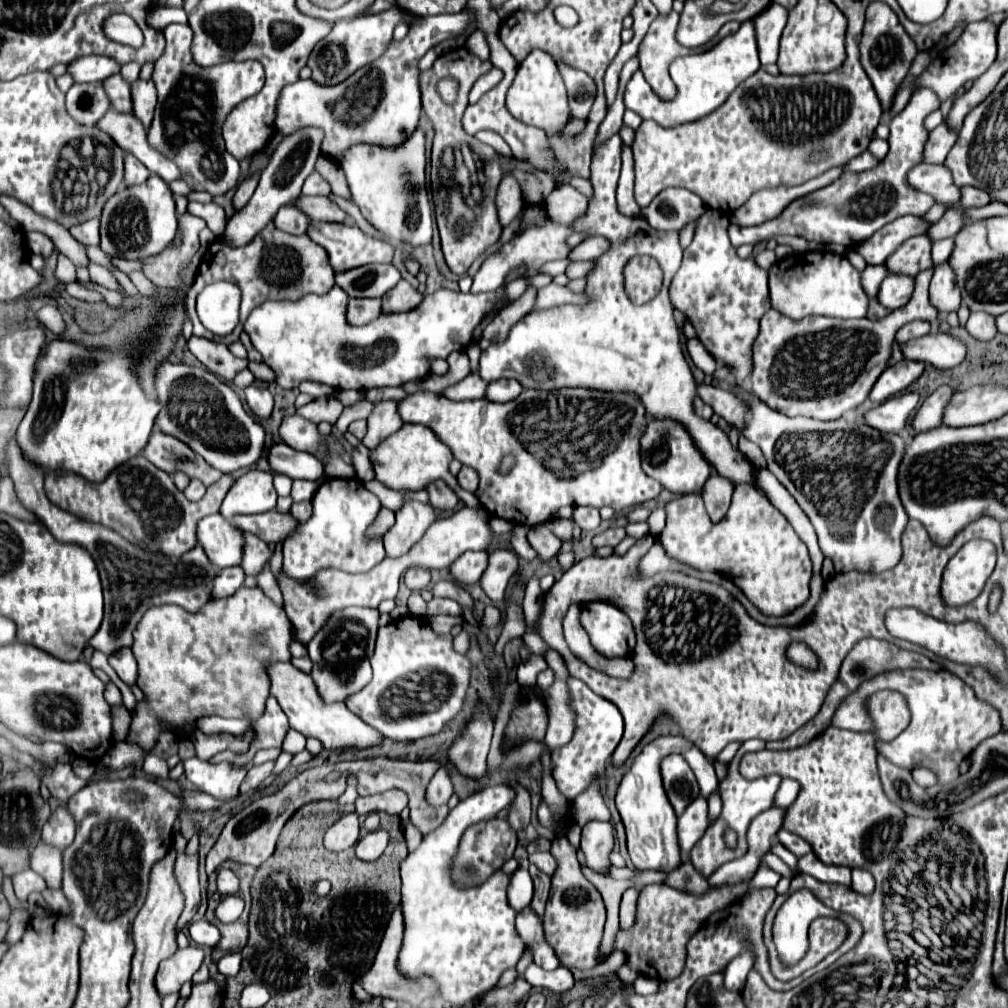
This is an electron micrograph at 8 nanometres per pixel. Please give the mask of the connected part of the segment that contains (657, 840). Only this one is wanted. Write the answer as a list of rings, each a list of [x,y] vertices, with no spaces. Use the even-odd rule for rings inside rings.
[[[661,736],[643,748],[643,752],[635,758],[633,766],[629,768],[629,772],[623,776],[623,780],[617,788],[617,794],[615,794],[615,804],[621,814],[625,832],[627,832],[627,850],[629,850],[631,862],[635,864],[637,870],[647,868],[647,870],[671,872],[681,866],[679,840],[677,840],[677,816],[665,796],[661,772],[659,772],[661,760],[669,754],[681,754],[689,762],[691,770],[697,776],[697,782],[701,784],[701,792],[705,798],[709,798],[709,794],[713,794],[719,786],[713,762],[709,762],[707,756],[695,744],[691,744],[687,738]]]

